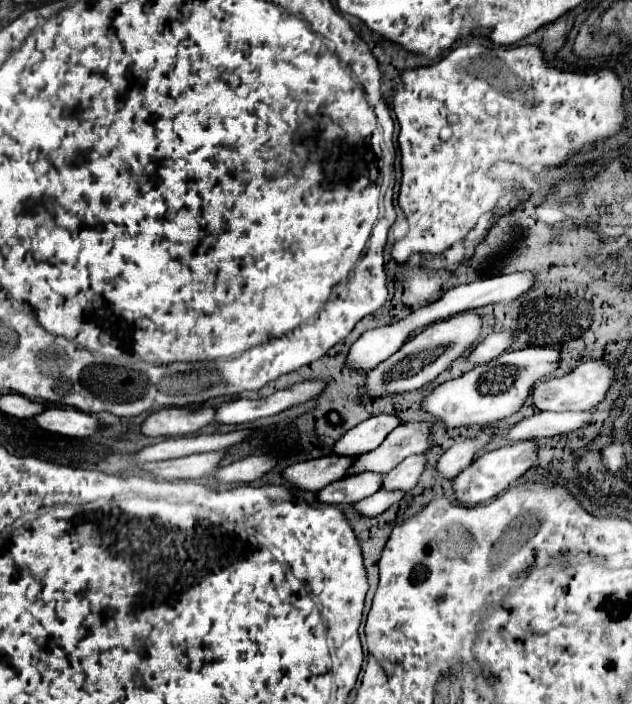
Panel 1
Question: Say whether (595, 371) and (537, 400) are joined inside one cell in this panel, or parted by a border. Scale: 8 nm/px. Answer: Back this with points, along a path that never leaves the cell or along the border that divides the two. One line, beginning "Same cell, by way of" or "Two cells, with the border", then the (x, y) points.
Same cell, by way of (546, 403)

